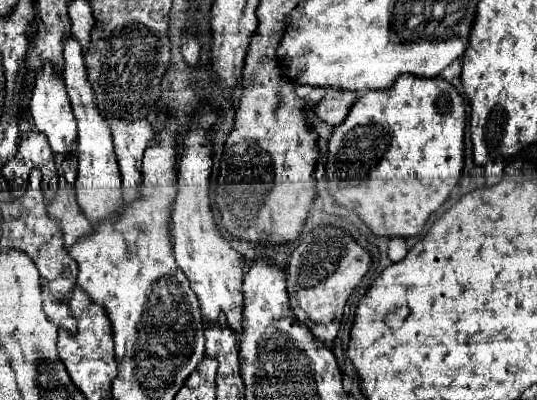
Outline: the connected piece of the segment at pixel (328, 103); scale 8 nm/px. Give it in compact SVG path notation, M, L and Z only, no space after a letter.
M327 89L327 95L319 101L315 113L319 119L327 121L329 125L337 127L345 121L349 109L353 107L353 101L357 101L357 93L345 91L345 89Z

